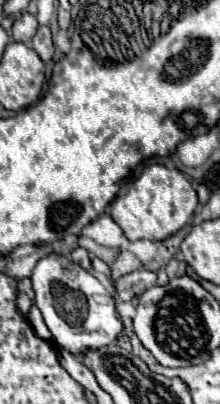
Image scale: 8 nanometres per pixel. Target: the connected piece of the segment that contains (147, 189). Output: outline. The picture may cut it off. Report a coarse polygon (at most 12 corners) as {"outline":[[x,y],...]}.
{"outline":[[148,165],[110,215],[130,241],[164,241],[198,197],[178,169]]}

